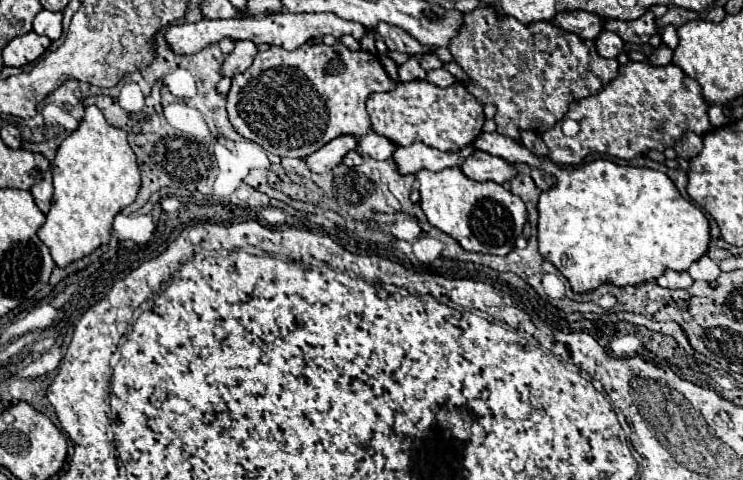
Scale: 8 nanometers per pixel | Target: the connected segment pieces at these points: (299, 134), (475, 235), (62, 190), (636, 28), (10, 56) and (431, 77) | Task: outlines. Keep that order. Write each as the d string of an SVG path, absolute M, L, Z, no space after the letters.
M302 44L300 48L288 52L280 46L270 46L266 52L258 52L254 64L232 78L232 88L228 92L228 118L234 130L260 144L264 150L290 156L290 158L308 158L324 144L342 134L364 136L370 130L370 118L366 112L366 98L372 92L390 92L396 88L396 82L386 74L378 56L368 50L350 52L344 44Z
M446 168L440 172L416 172L420 204L428 222L450 234L464 246L464 250L504 256L514 248L516 238L526 224L526 206L510 190L496 182L476 182L460 168Z
M86 106L86 116L80 126L58 146L56 158L52 160L52 176L54 176L54 198L50 212L46 214L44 226L38 230L40 240L50 248L56 266L68 266L74 260L88 256L100 244L110 240L112 220L114 216L132 204L142 186L140 166L136 162L136 154L128 144L128 132L116 126L110 126L104 114L96 106Z
M644 12L640 18L636 20L604 20L604 30L610 30L614 34L618 34L624 42L648 42L656 32L656 20L652 16L652 12Z
M28 32L20 38L14 38L2 52L6 66L26 66L36 62L50 48L50 38L36 32Z
M440 68L440 70L430 70L426 80L428 80L428 82L432 82L432 84L436 84L436 86L440 86L440 88L446 88L446 86L456 84L456 78L454 78L454 76L452 76L446 68Z

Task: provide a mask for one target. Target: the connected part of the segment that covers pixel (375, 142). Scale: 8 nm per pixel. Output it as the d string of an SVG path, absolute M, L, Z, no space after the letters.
M370 130L364 138L360 138L358 142L358 152L364 154L366 158L374 158L374 160L390 160L396 152L396 144L390 142L388 138L376 134L374 130Z

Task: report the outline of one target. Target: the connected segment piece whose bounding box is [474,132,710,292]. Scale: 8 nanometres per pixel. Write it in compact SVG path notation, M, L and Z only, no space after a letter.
M482 132L474 140L474 146L476 150L500 156L512 164L528 164L530 168L544 170L556 178L552 190L540 194L538 246L540 254L550 260L562 272L562 276L568 278L574 292L594 290L602 282L612 282L616 286L640 284L656 280L664 270L684 272L708 250L710 222L706 214L690 200L684 200L674 182L664 172L644 166L618 166L610 160L594 160L582 166L560 166L548 156L540 158L532 154L522 142L498 132Z

